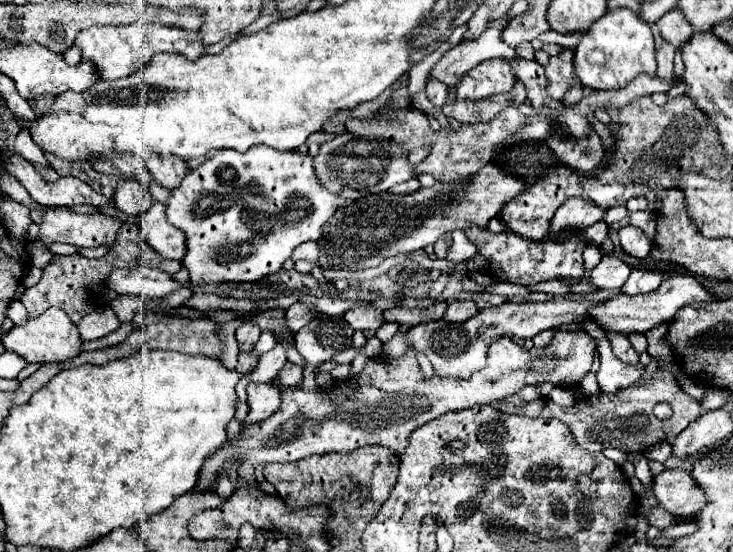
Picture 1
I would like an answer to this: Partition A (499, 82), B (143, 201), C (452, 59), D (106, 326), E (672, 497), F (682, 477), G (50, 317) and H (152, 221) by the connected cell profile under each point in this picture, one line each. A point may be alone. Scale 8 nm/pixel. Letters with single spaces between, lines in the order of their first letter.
A
B
C
D
E F
G
H

